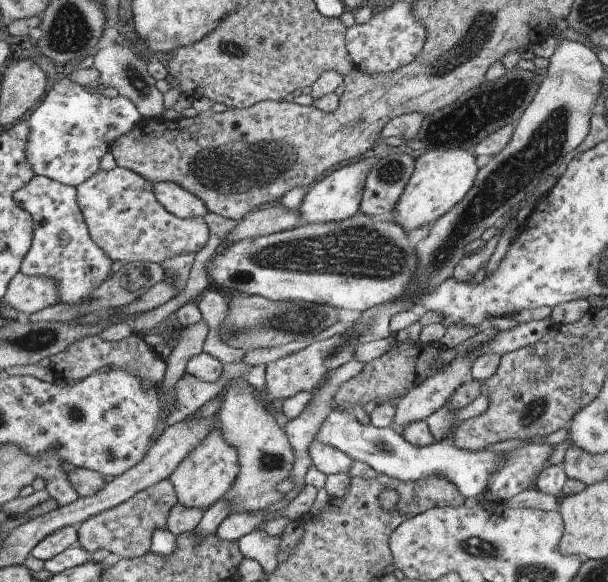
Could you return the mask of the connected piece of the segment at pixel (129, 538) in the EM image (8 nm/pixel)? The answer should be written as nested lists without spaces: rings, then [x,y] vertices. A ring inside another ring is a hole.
[[[167,479],[139,491],[130,501],[89,517],[78,527],[77,544],[89,553],[106,549],[124,559],[142,557],[150,552],[150,541],[156,529],[167,529],[170,509],[177,503],[176,491]]]

